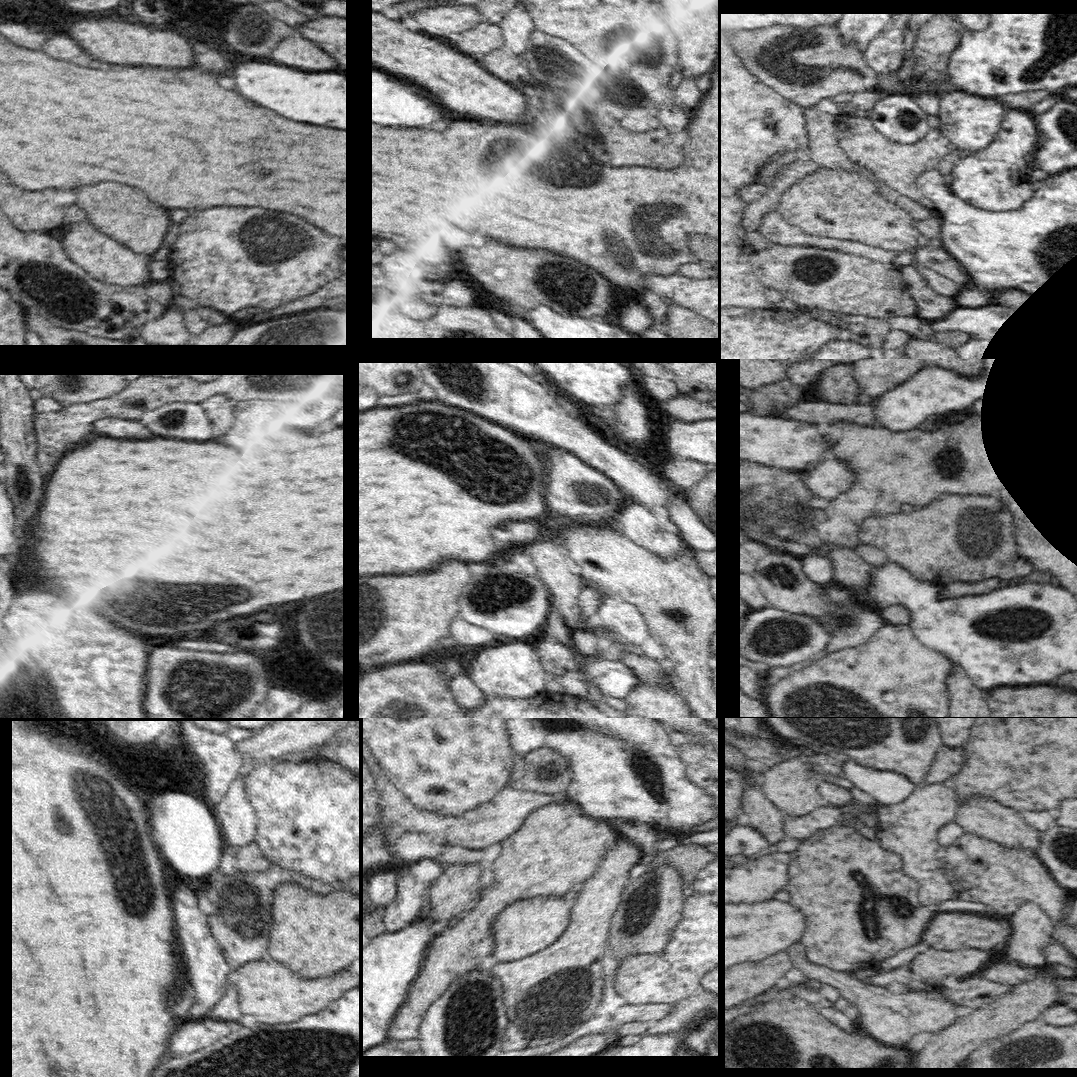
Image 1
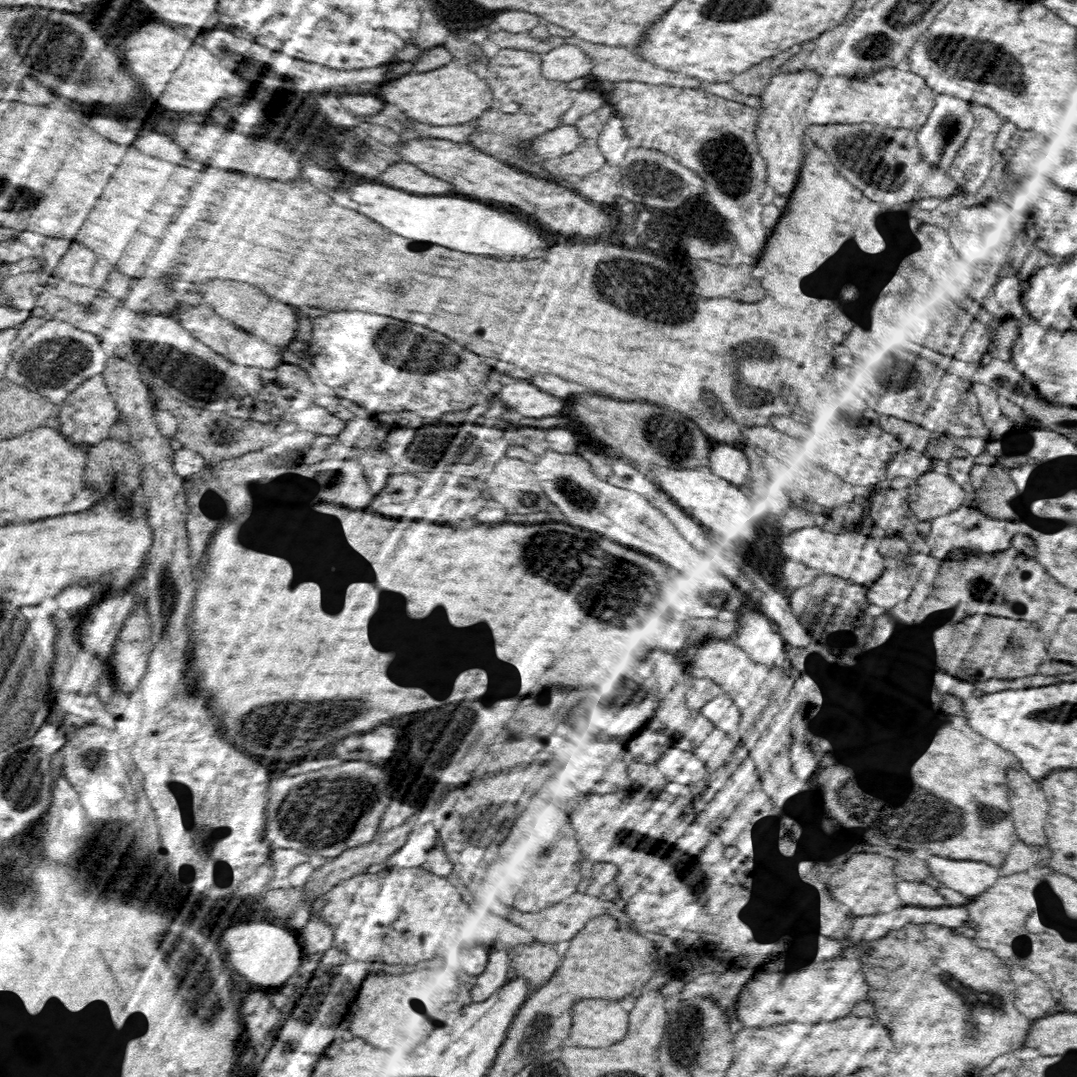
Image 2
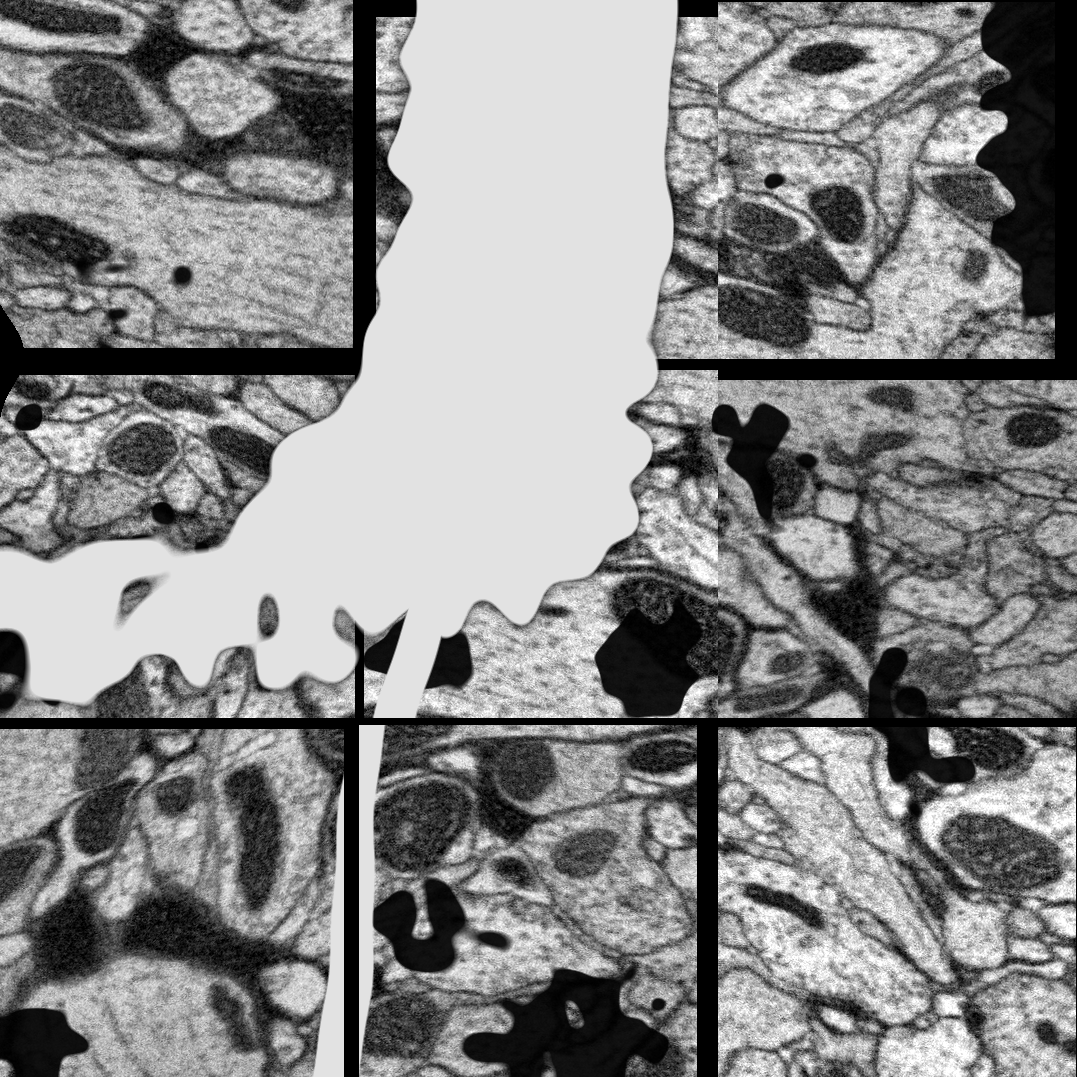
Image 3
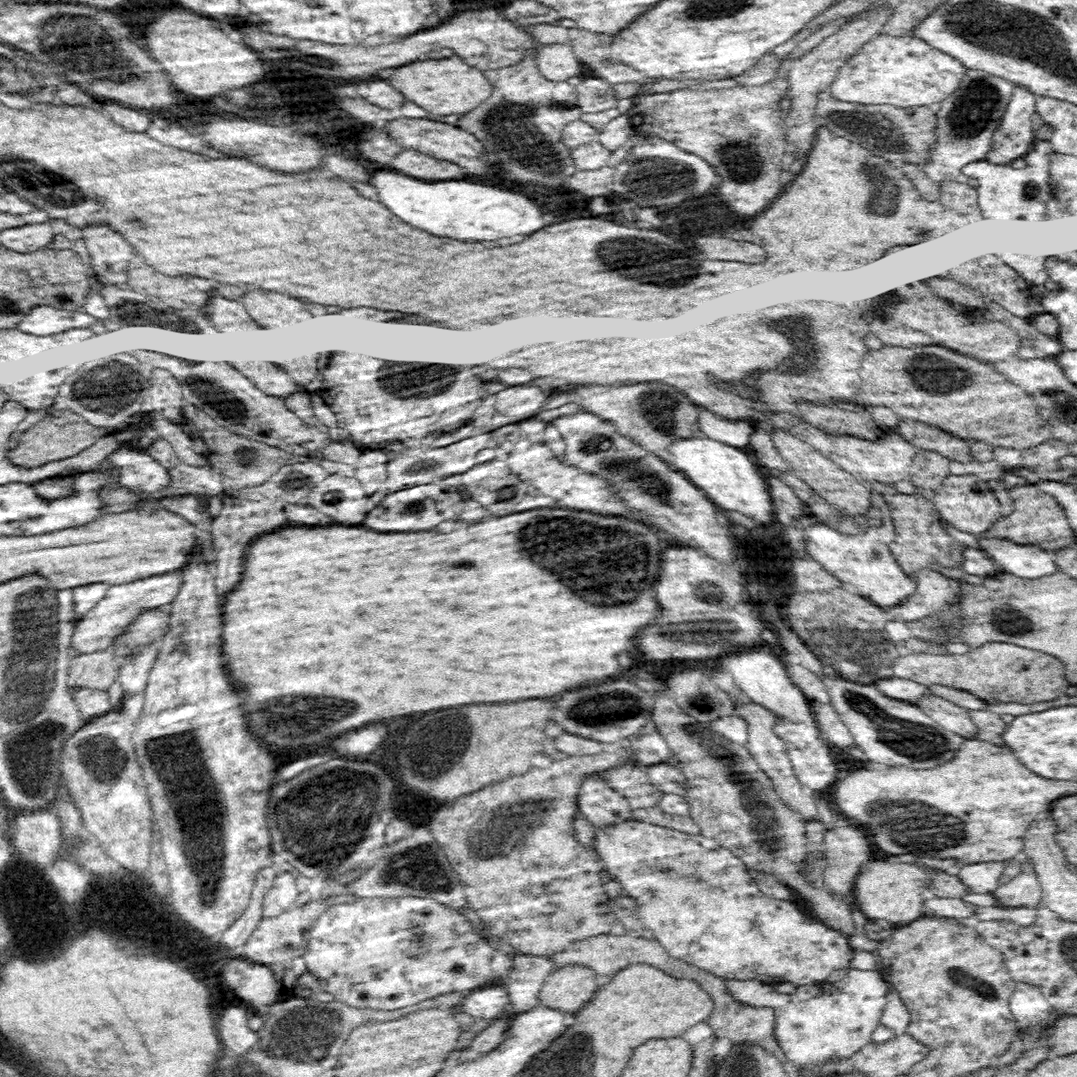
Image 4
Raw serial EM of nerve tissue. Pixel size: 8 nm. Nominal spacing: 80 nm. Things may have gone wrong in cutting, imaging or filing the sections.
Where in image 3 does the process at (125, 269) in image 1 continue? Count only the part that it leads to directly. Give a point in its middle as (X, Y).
(259, 399)

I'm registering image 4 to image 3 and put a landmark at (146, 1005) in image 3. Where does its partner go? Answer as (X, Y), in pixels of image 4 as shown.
(109, 982)

